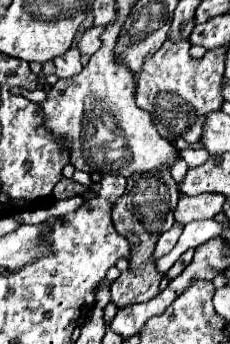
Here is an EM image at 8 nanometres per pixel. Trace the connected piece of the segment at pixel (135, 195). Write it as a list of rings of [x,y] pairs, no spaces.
[[[163,168],[163,172],[147,172],[143,176],[135,174],[127,178],[125,194],[113,206],[113,226],[131,244],[129,270],[121,272],[121,276],[111,284],[111,302],[117,308],[147,302],[159,294],[159,282],[163,274],[155,266],[153,252],[159,236],[173,226],[173,210],[177,206],[177,200],[179,188],[171,178],[169,168]]]

